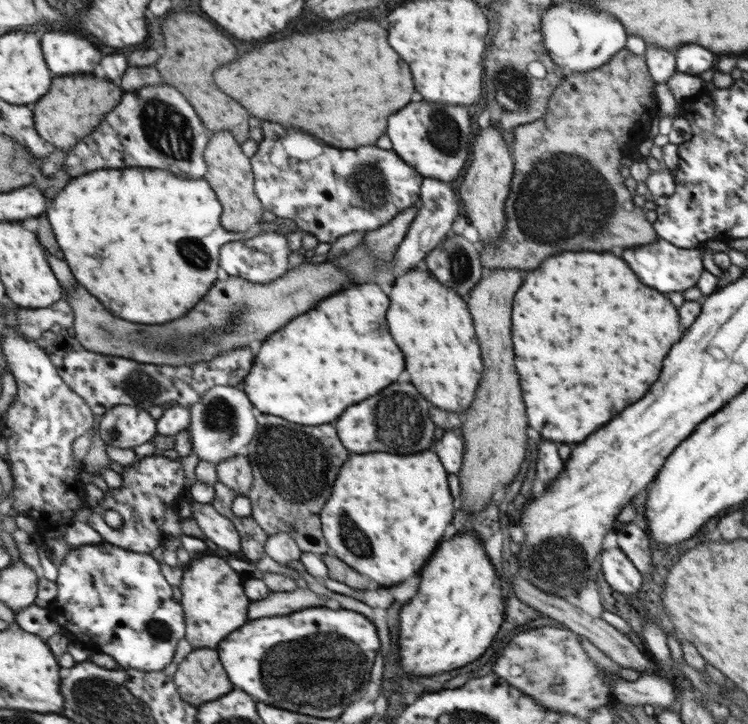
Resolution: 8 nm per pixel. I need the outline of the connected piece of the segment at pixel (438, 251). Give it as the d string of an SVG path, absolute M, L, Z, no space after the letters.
M449 232L438 244L424 257L426 269L443 285L465 294L480 279L479 242L471 243L462 235Z

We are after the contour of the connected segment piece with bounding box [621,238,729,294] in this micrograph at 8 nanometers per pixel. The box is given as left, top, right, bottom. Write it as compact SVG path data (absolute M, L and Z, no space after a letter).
M658 238L651 244L639 244L637 248L623 250L621 258L625 258L625 262L629 262L629 266L633 266L633 270L637 270L637 278L641 278L641 282L645 282L645 286L653 286L655 290L661 290L661 294L669 294L669 292L682 292L696 286L699 275L704 269L702 265L703 249L709 249L712 254L727 253L729 250L725 241L709 240L695 248L683 249Z

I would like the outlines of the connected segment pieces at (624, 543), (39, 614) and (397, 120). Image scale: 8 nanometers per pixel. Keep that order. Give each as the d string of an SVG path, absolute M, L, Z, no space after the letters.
M626 522L614 530L617 536L617 548L624 552L633 567L641 574L651 574L651 554L649 540L642 529Z
M37 604L29 606L29 608L21 609L15 613L15 622L17 622L23 630L36 634L44 640L52 636L59 635L61 632L62 620L54 619L49 614L47 608L41 608Z
M409 102L405 110L397 110L397 114L389 118L389 140L393 150L397 150L397 154L401 154L401 158L423 177L436 178L441 182L457 178L463 170L469 134L469 114L461 106L441 102Z

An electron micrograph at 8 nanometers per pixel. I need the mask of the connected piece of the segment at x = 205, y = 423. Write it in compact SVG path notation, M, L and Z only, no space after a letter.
M216 386L208 390L201 398L201 402L189 408L192 414L192 421L187 428L190 432L192 441L191 452L195 453L199 460L212 462L218 465L220 462L227 461L228 458L240 456L245 453L247 446L256 437L259 422L257 416L253 414L255 405L243 388L235 386Z

